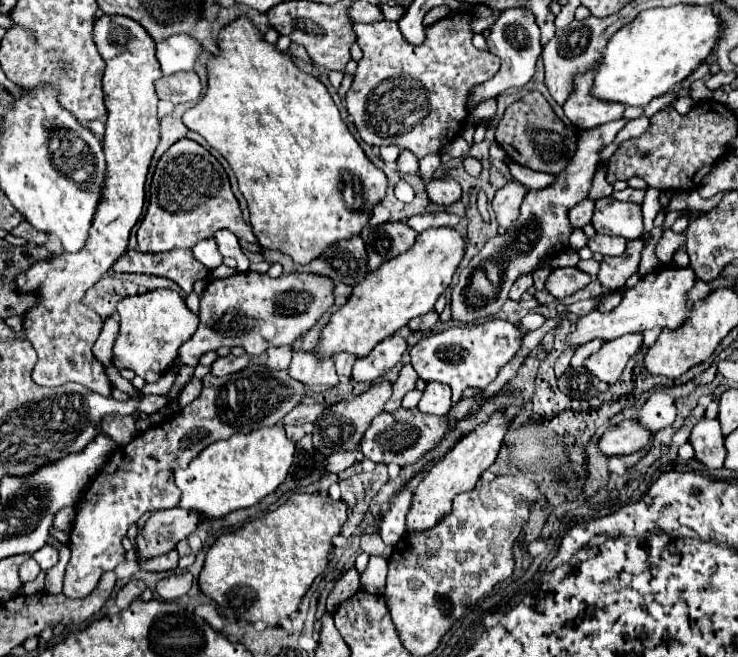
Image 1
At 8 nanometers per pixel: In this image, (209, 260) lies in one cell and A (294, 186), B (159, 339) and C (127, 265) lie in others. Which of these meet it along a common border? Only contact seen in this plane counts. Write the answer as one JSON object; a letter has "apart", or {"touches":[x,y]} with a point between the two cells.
{"A":"apart","B":"apart","C":{"touches":[198,260]}}

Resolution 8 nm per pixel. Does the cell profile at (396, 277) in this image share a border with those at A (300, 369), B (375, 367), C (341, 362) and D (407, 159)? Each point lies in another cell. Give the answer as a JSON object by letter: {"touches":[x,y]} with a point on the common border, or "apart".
{"A":{"touches":[321,355]},"B":{"touches":[374,346]},"C":{"touches":[345,351]},"D":"apart"}

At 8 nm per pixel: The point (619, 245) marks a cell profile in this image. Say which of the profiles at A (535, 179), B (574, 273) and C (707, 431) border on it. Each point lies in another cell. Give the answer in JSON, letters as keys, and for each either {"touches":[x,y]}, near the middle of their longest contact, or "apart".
{"A":"apart","B":"apart","C":"apart"}

